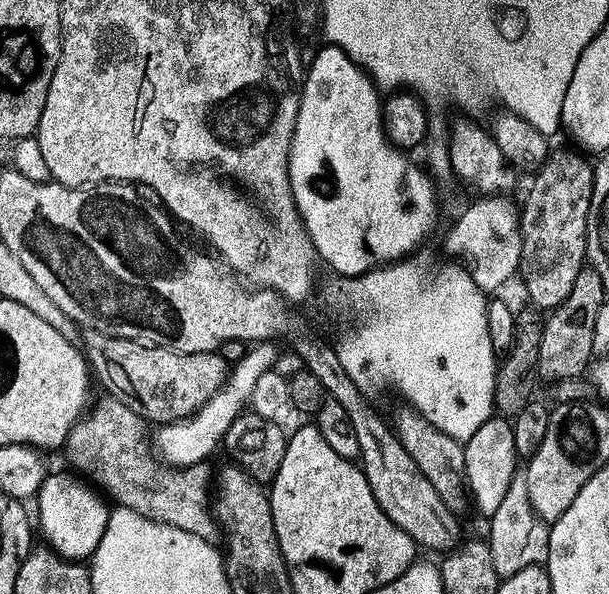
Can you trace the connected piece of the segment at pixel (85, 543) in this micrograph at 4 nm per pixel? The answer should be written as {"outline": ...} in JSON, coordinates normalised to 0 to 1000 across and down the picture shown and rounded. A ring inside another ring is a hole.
{"outline":[[[84,795],[71,806],[61,833],[61,847],[64,845],[61,892],[62,897],[64,892],[71,897],[69,911],[103,939],[143,943],[166,916],[166,902],[172,902],[182,859],[177,847],[148,816],[140,815],[135,803],[117,798]]]}

